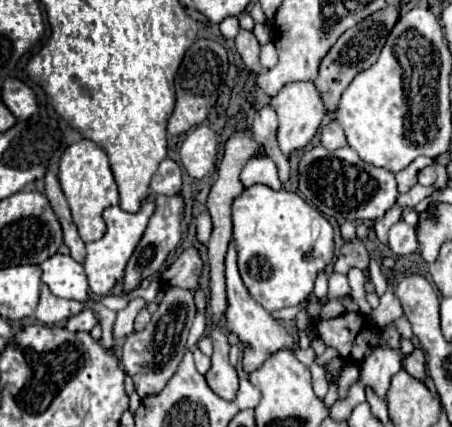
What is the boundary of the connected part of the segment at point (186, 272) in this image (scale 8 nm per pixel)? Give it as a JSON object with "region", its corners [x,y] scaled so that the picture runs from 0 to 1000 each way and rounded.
{"region":[[[418,581],[369,628],[369,637],[361,637],[356,651],[365,674],[396,670],[396,674],[431,679],[440,670],[445,632],[449,632],[449,609],[440,600],[440,585]]]}

